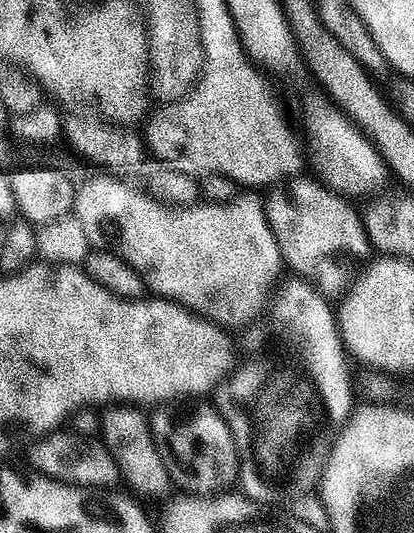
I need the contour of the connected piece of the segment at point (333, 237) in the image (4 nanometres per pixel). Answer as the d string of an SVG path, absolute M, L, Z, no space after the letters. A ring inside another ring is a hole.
M303 177L284 181L268 193L271 195L266 195L271 231L275 233L284 263L290 269L292 266L300 279L310 282L324 296L346 295L360 273L359 265L373 254L364 219L360 211L358 214L347 203L350 201L346 197L336 194L322 181L310 182Z

